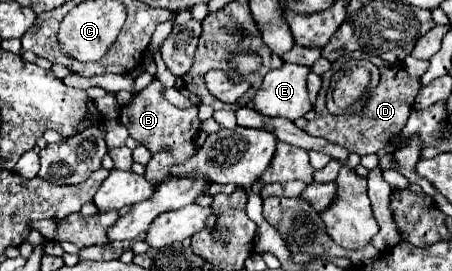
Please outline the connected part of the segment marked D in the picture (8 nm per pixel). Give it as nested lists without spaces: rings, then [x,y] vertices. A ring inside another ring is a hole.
[[[381,60],[377,66],[381,72],[381,80],[373,88],[369,98],[365,100],[365,108],[361,114],[349,114],[349,112],[339,114],[339,116],[329,114],[329,110],[325,108],[325,88],[321,88],[317,102],[315,102],[317,116],[303,128],[303,132],[311,134],[311,136],[321,136],[333,144],[341,144],[349,152],[357,152],[361,156],[383,150],[383,146],[387,146],[391,136],[397,134],[405,126],[405,122],[413,110],[413,100],[421,88],[421,80],[409,76],[401,64],[387,64]]]

